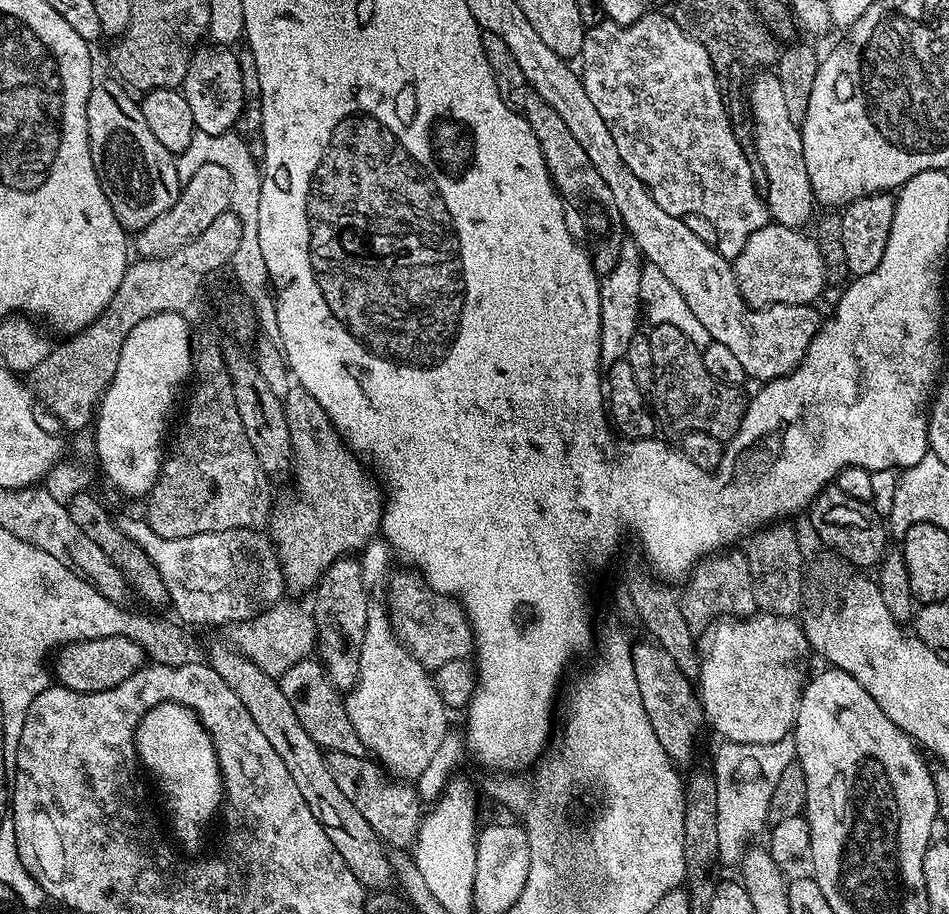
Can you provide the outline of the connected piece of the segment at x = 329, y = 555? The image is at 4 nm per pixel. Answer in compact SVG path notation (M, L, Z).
M292 386L288 393L283 393L284 413L286 414L286 426L290 426L290 442L292 443L292 466L296 470L296 500L288 500L285 504L278 503L270 512L270 539L276 546L276 557L280 560L280 565L284 571L284 582L289 593L304 592L315 589L316 583L322 578L322 574L333 564L334 561L340 560L344 556L363 553L364 547L380 532L380 518L384 513L384 500L382 499L382 488L374 479L373 473L367 467L363 468L361 457L357 456L351 448L344 442L343 436L337 432L336 427L330 422L326 410L318 406L318 398L310 394L310 390L299 386Z

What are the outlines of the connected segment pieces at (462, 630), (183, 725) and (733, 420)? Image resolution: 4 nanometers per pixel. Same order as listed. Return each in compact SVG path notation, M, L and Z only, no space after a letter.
M423 579L404 580L400 592L392 592L386 599L386 611L392 621L396 637L408 653L423 668L435 670L448 662L465 659L473 651L472 624L464 613L464 606L451 596L441 596L432 591Z
M165 702L154 706L141 718L140 725L136 727L136 755L143 771L147 775L149 772L156 779L156 784L168 803L168 824L176 835L175 843L181 849L198 847L200 839L204 836L204 824L210 823L212 815L221 811L224 799L224 780L220 776L216 751L210 734L202 726L200 719L184 704Z
M665 323L655 324L650 330L647 337L654 361L650 398L657 421L677 435L692 431L710 434L722 442L731 440L739 430L747 408L742 390L737 385L718 382L711 377L703 365L702 350L694 346L682 330Z

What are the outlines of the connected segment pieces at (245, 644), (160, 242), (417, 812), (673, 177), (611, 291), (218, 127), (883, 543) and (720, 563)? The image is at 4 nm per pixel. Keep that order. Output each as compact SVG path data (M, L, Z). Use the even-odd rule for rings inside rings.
M281 602L254 618L243 620L237 624L227 625L227 643L241 652L258 670L266 670L266 674L279 678L290 666L309 659L317 651L316 623L311 611L300 604Z
M210 164L199 167L195 171L194 178L182 185L178 202L174 202L174 206L170 206L170 210L166 210L162 218L154 218L150 226L135 233L135 251L137 248L140 251L139 255L144 258L166 256L169 252L178 250L183 244L198 238L203 231L207 230L214 218L229 211L231 190L230 174L221 166Z
M327 753L330 774L334 774L334 782L342 789L342 794L354 802L358 814L370 822L370 826L380 836L385 845L396 850L408 850L415 845L416 835L420 830L422 807L420 796L413 785L389 778L375 759L367 755Z
M649 10L644 13L641 20L636 20L633 24L616 24L615 21L604 18L599 24L589 27L584 33L582 50L578 57L578 71L586 86L586 94L590 94L590 102L594 102L594 106L598 106L598 114L602 114L607 128L610 129L610 135L618 146L618 154L622 154L622 162L626 162L626 166L630 166L630 170L634 170L634 174L638 174L638 178L650 190L654 202L658 202L658 206L662 206L662 210L666 210L666 214L674 214L681 218L690 214L702 214L702 218L708 219L718 233L718 242L714 247L720 251L722 258L734 262L738 258L738 254L742 254L750 234L754 234L756 230L762 230L770 223L770 217L765 197L758 192L754 184L750 162L743 153L738 139L734 136L734 130L731 129L733 117L724 109L724 100L720 97L721 81L710 62L710 54L706 54L706 50L702 50L702 46L698 42L694 42L694 38L686 35L682 26L678 26L671 15L664 13L663 16L660 12Z
M626 240L619 252L618 262L600 282L599 288L599 360L601 369L607 370L616 361L624 359L630 341L637 336L638 320L642 318L641 270L644 265L640 248L631 240Z
M200 46L189 58L189 69L182 85L186 102L190 102L190 111L194 114L197 131L206 134L222 135L231 132L241 122L246 103L242 84L242 70L239 69L237 53L228 46Z
M834 486L824 488L812 499L812 528L816 536L828 548L837 552L841 561L847 562L860 570L872 570L884 557L890 541L889 529L885 521L876 513L871 504L858 502L858 498L850 498L842 494Z
M725 550L715 556L705 556L687 577L684 592L679 593L682 618L694 634L707 633L721 618L743 618L757 611L750 562L743 551Z

